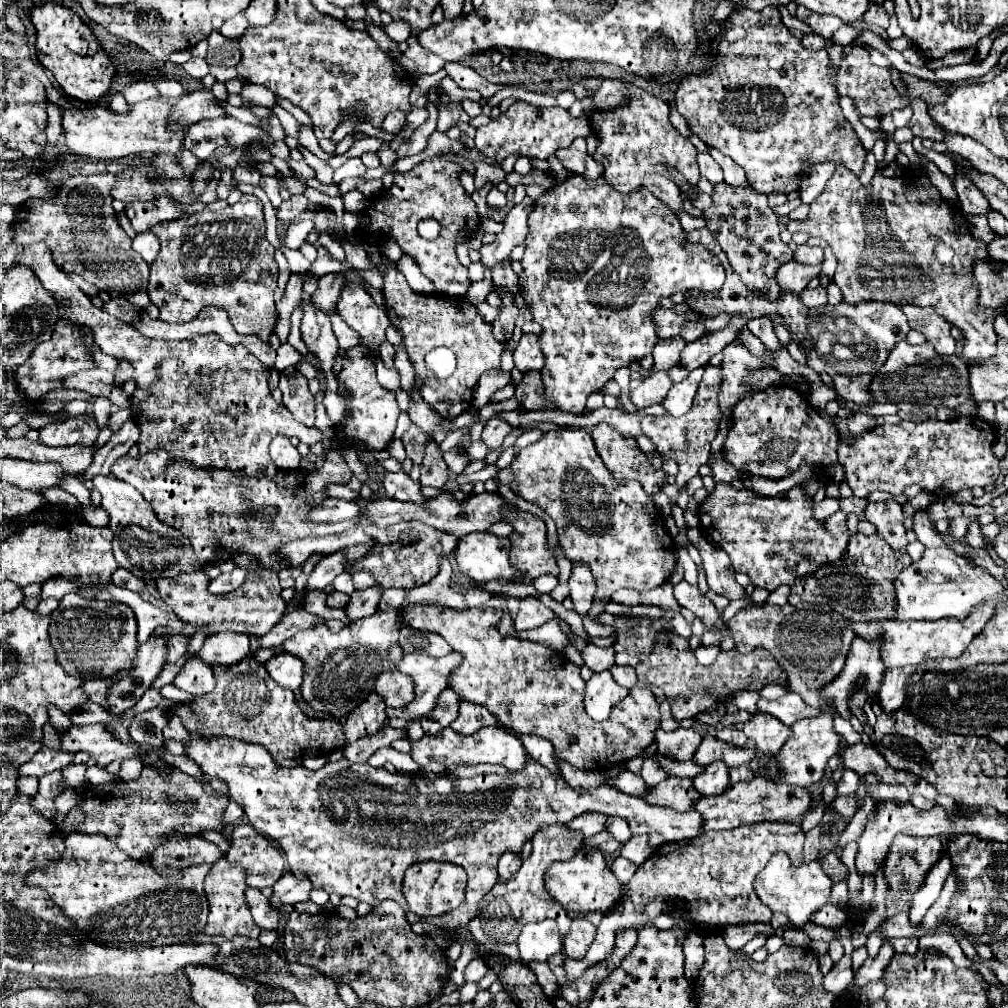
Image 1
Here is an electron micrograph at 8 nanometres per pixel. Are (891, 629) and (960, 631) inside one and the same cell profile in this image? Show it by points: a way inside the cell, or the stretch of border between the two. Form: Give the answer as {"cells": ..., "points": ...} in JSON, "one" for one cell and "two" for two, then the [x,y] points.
{"cells":"one","points":[[892,630]]}

